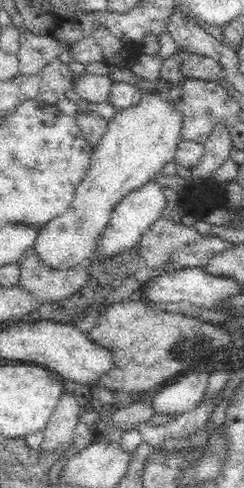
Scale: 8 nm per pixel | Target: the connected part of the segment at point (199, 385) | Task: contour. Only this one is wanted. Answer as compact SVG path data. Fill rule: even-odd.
M202 370L186 371L171 385L159 387L151 400L155 414L181 415L193 409L207 391L209 375Z

